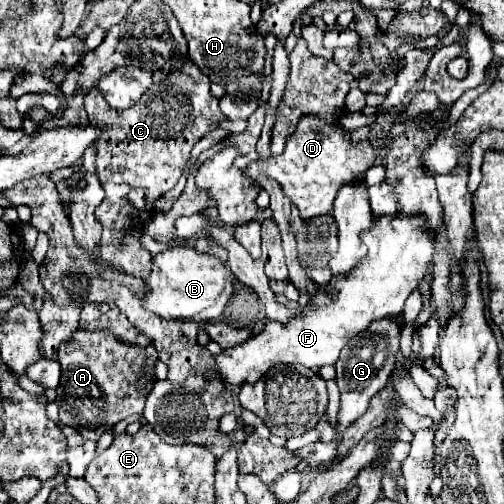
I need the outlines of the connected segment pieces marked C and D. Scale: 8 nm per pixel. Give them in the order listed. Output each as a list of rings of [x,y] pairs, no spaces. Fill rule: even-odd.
[[[184,62],[180,72],[168,74],[168,80],[162,82],[162,92],[150,90],[128,110],[110,108],[100,90],[94,88],[86,98],[86,112],[90,124],[102,126],[100,138],[96,140],[96,176],[106,192],[102,204],[96,208],[96,220],[102,226],[102,258],[126,274],[148,278],[148,272],[152,272],[152,256],[140,244],[144,222],[140,222],[140,210],[132,206],[128,194],[136,188],[144,188],[146,210],[154,212],[154,200],[172,190],[180,180],[192,146],[204,138],[224,114],[218,108],[218,98],[210,92],[210,80],[194,62]],[[192,86],[204,86],[204,90],[192,90]]]
[[[302,116],[294,134],[286,140],[284,152],[280,156],[250,162],[244,168],[244,176],[254,182],[258,176],[276,180],[282,192],[292,200],[292,204],[300,210],[300,216],[306,220],[320,214],[328,214],[332,210],[332,202],[340,186],[364,174],[372,164],[374,152],[370,142],[350,146],[346,130],[334,124],[326,124],[324,120],[318,120],[314,116]]]

